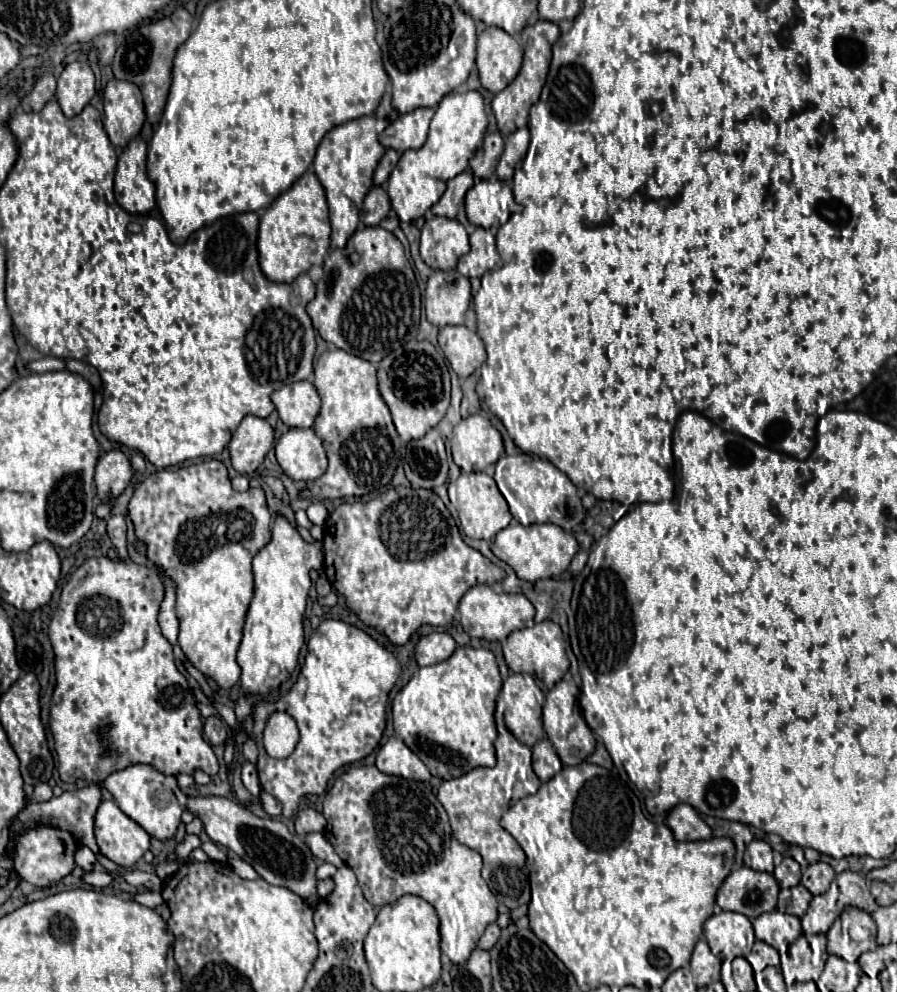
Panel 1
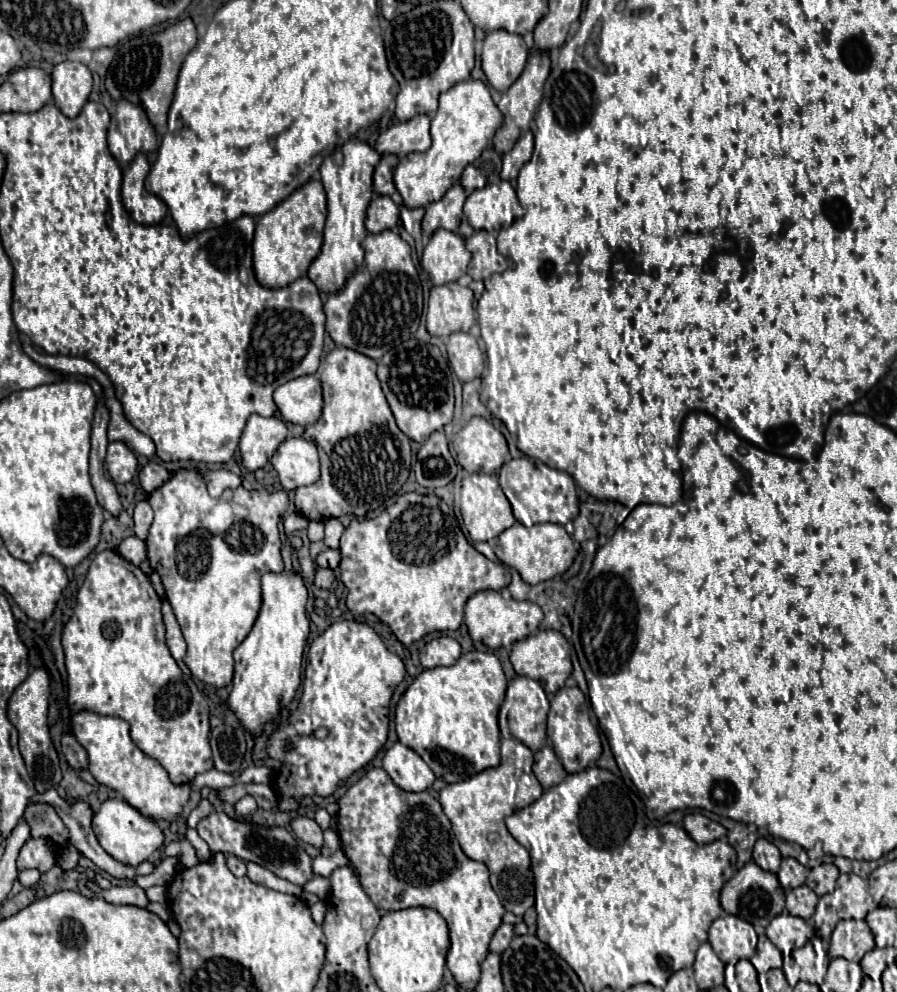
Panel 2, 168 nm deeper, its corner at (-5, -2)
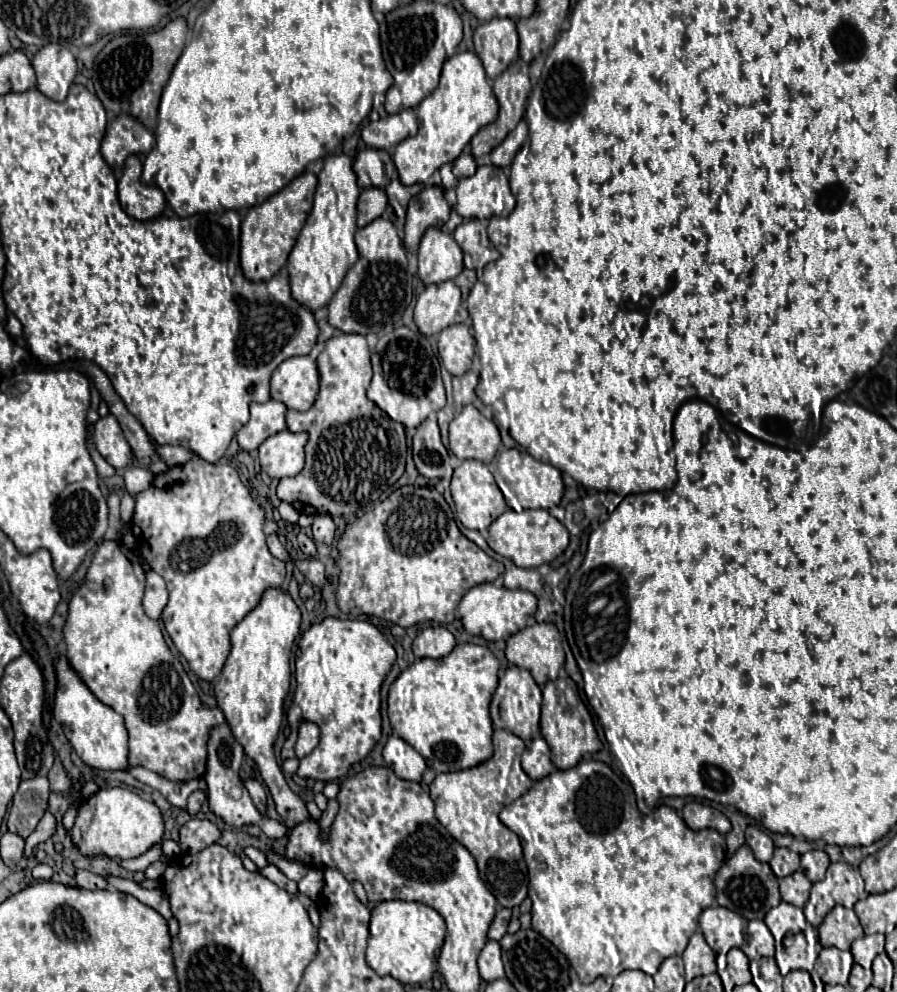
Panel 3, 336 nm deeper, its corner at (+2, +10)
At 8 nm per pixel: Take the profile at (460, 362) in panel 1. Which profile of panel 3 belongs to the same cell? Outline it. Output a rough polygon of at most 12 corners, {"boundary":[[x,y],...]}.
{"boundary":[[465,324],[439,334],[443,366],[461,376],[471,368],[475,338]]}

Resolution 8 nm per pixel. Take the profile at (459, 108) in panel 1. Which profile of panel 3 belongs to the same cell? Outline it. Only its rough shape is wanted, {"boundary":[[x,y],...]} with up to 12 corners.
{"boundary":[[457,52],[393,154],[405,186],[457,160],[497,118],[475,52]]}

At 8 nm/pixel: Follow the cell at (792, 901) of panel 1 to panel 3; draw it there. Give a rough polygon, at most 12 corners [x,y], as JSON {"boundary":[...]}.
{"boundary":[[801,870],[781,878],[781,898],[805,906],[811,882]]}

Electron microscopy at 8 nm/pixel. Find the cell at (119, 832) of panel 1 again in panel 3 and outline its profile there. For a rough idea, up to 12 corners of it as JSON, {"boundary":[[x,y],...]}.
{"boundary":[[125,788],[81,802],[71,838],[89,856],[135,858],[161,842],[153,802]]}

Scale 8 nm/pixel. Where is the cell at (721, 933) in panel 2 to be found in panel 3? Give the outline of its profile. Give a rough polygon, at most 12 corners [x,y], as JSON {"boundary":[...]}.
{"boundary":[[703,910],[699,926],[716,957],[743,944],[745,918]]}

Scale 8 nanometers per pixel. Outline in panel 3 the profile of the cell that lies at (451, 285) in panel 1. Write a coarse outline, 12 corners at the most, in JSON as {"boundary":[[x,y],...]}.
{"boundary":[[453,280],[429,284],[417,298],[415,324],[435,336],[461,322]]}

